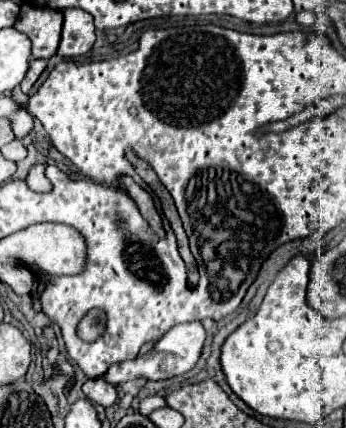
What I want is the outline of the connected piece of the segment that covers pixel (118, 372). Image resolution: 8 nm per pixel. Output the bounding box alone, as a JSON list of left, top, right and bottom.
[104,322,206,384]

